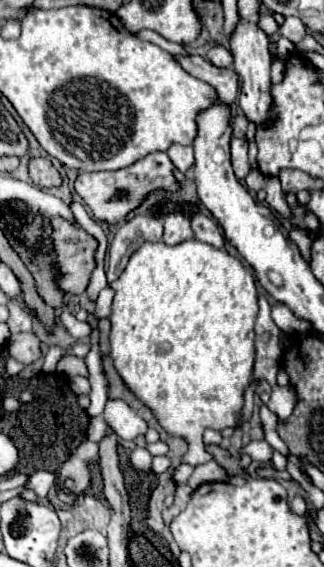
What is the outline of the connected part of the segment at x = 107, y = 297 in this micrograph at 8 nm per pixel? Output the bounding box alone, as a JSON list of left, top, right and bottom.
[94,286,114,318]

